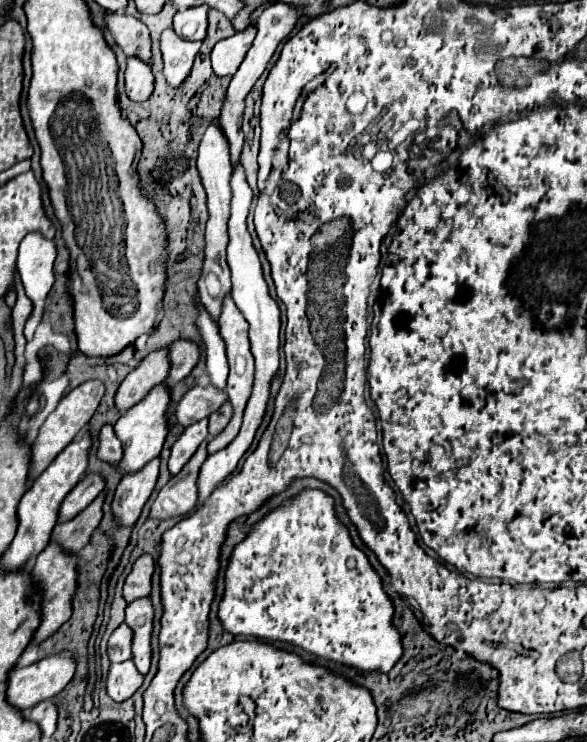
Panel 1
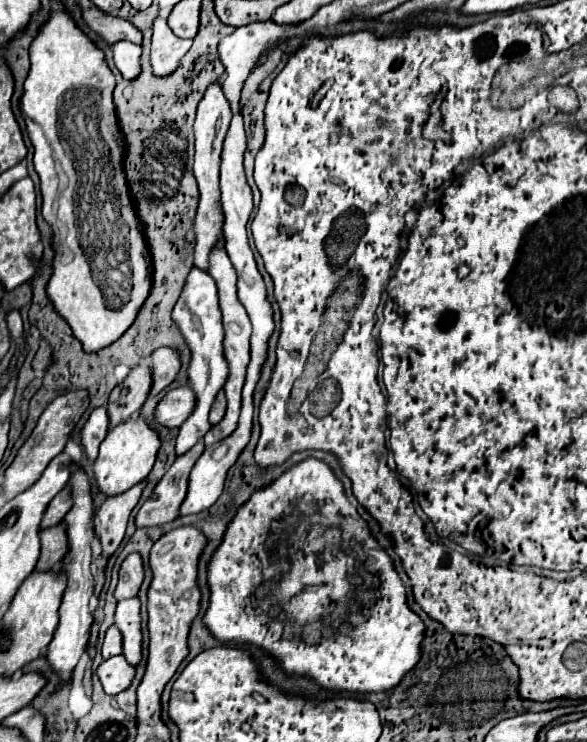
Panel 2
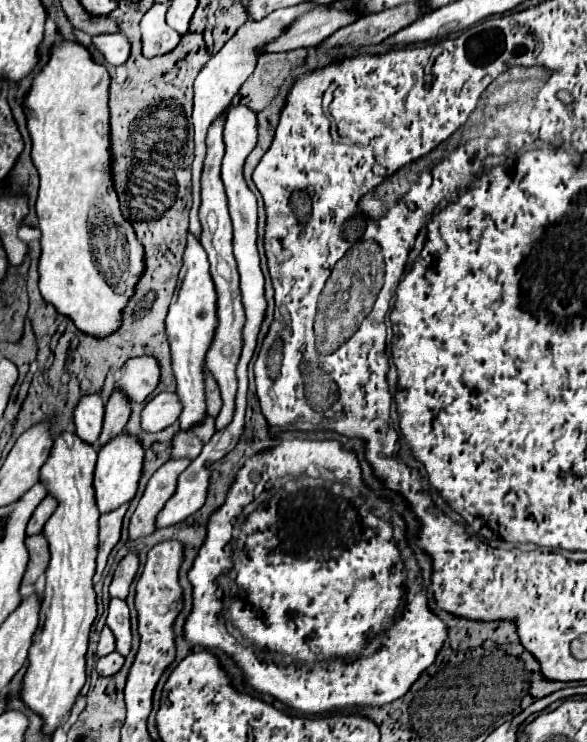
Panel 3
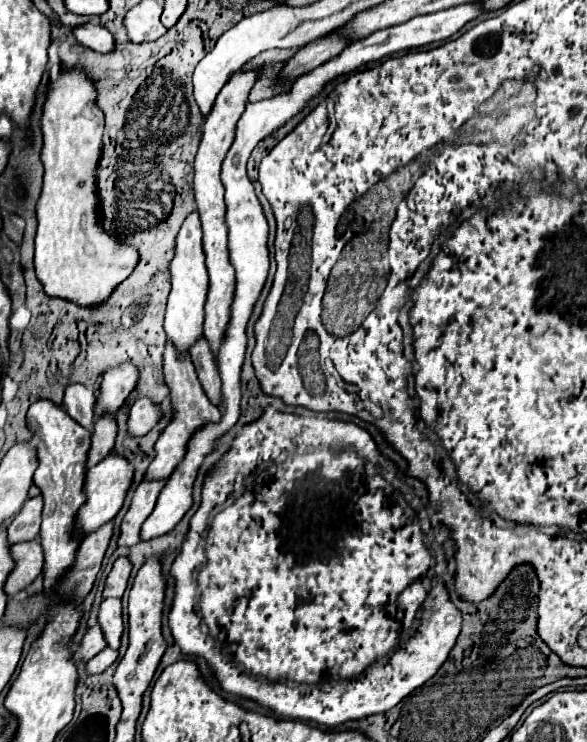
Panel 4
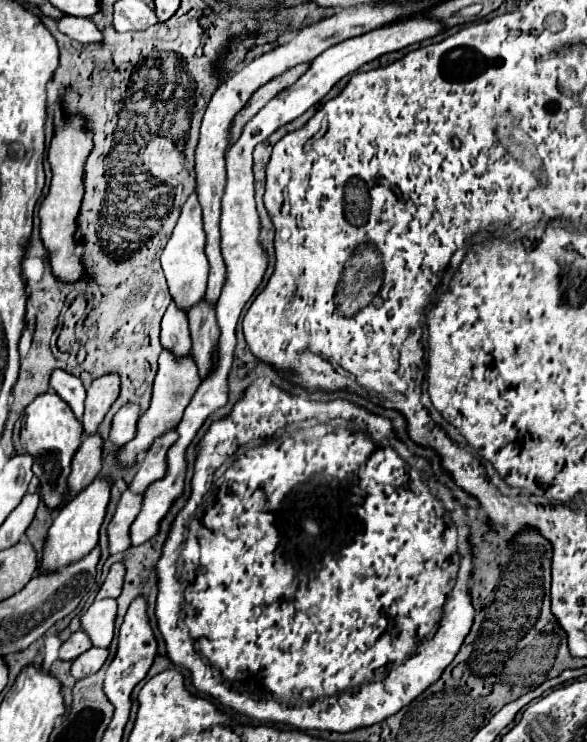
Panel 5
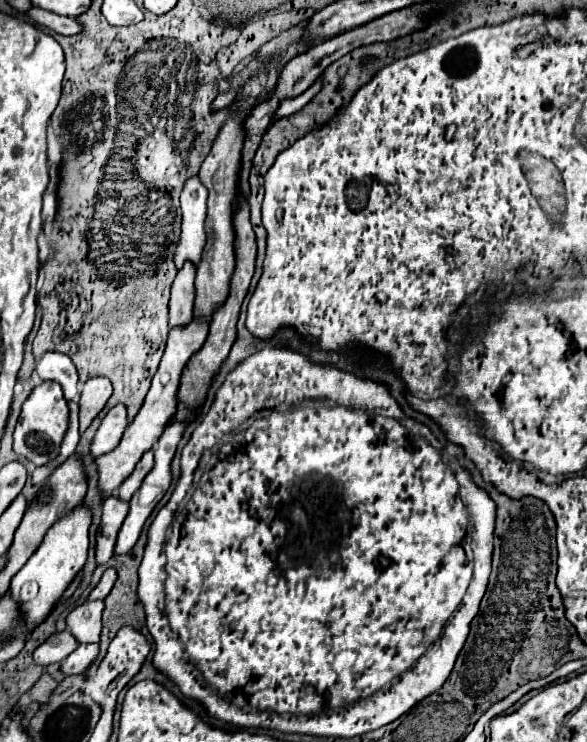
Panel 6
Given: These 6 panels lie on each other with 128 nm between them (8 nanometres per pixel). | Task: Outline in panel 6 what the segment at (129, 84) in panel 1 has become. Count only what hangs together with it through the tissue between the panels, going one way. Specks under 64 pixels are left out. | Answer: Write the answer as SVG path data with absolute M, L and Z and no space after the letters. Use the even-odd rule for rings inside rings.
M30 8L26 12L26 16L40 24L40 26L46 26L58 34L64 34L64 36L72 36L72 34L78 34L80 32L80 24L74 20L74 18L68 18L68 16L60 16L60 14L54 14L54 12L44 12L42 8Z

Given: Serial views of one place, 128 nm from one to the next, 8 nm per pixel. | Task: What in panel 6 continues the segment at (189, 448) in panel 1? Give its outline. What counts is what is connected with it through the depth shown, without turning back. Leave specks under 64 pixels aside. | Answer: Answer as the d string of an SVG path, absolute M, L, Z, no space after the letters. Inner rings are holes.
M190 176L184 182L182 194L180 194L180 206L182 206L182 234L180 242L174 254L174 262L180 268L186 260L198 264L206 234L204 234L204 218L206 218L206 186L200 182L198 176Z

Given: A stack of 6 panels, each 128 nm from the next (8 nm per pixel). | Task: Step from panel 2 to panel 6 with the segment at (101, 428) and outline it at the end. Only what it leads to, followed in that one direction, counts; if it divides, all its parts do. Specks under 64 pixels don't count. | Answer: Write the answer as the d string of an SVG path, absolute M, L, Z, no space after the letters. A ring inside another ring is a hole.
M44 352L44 356L36 362L34 372L42 380L54 380L62 386L66 400L72 400L78 394L78 374L76 366L64 352Z

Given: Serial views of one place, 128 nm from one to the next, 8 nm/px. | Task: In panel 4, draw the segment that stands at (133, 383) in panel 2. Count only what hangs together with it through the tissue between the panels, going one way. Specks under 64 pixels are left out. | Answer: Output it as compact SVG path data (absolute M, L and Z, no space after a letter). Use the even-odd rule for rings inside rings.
M100 416L94 422L92 430L92 444L88 450L88 460L86 468L96 466L104 456L108 456L114 448L114 438L116 438L116 422L112 416Z

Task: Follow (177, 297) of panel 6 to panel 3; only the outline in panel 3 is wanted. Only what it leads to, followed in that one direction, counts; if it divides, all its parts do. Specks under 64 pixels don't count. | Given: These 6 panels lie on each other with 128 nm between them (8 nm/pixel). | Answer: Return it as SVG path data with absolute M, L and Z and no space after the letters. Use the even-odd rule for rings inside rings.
M204 416L204 420L200 420L200 424L188 428L188 430L178 430L172 438L172 456L174 460L178 458L188 458L194 460L202 446L212 438L212 434L216 432L216 420L212 416Z

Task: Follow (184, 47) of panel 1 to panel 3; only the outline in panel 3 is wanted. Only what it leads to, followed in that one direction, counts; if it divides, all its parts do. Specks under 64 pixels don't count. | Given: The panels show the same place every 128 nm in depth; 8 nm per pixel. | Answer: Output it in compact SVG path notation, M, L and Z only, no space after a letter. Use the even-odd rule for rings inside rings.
M152 4L152 8L140 20L142 54L148 58L170 52L180 42L180 34L172 30L164 20L166 10L168 4Z

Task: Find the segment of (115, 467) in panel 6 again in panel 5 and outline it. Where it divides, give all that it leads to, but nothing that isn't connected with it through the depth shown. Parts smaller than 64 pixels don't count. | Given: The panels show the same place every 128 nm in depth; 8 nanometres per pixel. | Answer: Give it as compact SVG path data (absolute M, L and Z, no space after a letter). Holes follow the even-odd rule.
M162 350L160 358L158 358L158 374L156 374L156 380L154 380L150 408L140 416L134 440L130 440L128 444L124 444L120 450L114 452L114 458L116 458L120 468L124 468L124 470L132 468L136 464L138 456L144 454L152 446L152 440L156 440L156 436L162 436L168 428L176 428L178 426L178 422L180 422L180 418L184 414L184 408L188 406L188 402L194 396L194 392L200 386L200 382L202 380L198 376L196 362L192 360L190 354L184 356L184 360L176 360L172 356L172 352L164 352Z

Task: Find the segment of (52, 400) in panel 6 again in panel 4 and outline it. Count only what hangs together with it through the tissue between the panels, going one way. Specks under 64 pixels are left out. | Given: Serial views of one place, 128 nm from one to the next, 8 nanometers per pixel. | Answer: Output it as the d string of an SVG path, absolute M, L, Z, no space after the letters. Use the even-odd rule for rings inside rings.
M38 400L30 406L30 416L40 424L40 440L36 444L40 466L34 474L34 484L40 488L44 498L40 540L44 548L44 588L50 590L52 584L70 568L78 548L78 540L72 540L72 516L84 504L84 476L86 476L86 452L90 448L90 432L76 424L62 406L52 404L52 400Z

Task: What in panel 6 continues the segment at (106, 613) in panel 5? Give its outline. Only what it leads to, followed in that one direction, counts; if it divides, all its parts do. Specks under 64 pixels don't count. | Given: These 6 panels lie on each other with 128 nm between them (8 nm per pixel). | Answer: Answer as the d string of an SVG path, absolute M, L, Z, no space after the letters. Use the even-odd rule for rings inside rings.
M94 600L94 602L84 602L76 606L74 610L70 610L70 614L66 616L66 626L72 632L72 636L76 636L78 642L98 642L100 640L102 608L104 608L104 602Z

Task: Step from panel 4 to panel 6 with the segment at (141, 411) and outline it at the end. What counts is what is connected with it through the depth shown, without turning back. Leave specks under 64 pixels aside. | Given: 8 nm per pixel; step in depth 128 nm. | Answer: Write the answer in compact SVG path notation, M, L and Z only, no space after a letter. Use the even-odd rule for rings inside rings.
M116 404L108 410L108 414L102 418L92 444L90 444L90 456L98 458L110 450L114 450L122 438L122 432L126 430L126 406Z

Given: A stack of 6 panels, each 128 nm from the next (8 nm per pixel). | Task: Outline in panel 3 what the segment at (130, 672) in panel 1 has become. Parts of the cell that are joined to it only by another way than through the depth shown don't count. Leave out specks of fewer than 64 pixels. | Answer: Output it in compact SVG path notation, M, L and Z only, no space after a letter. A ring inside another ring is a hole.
M110 652L108 656L98 658L96 672L100 676L112 676L112 674L116 674L122 668L122 664L124 664L124 656L120 656L118 652Z

